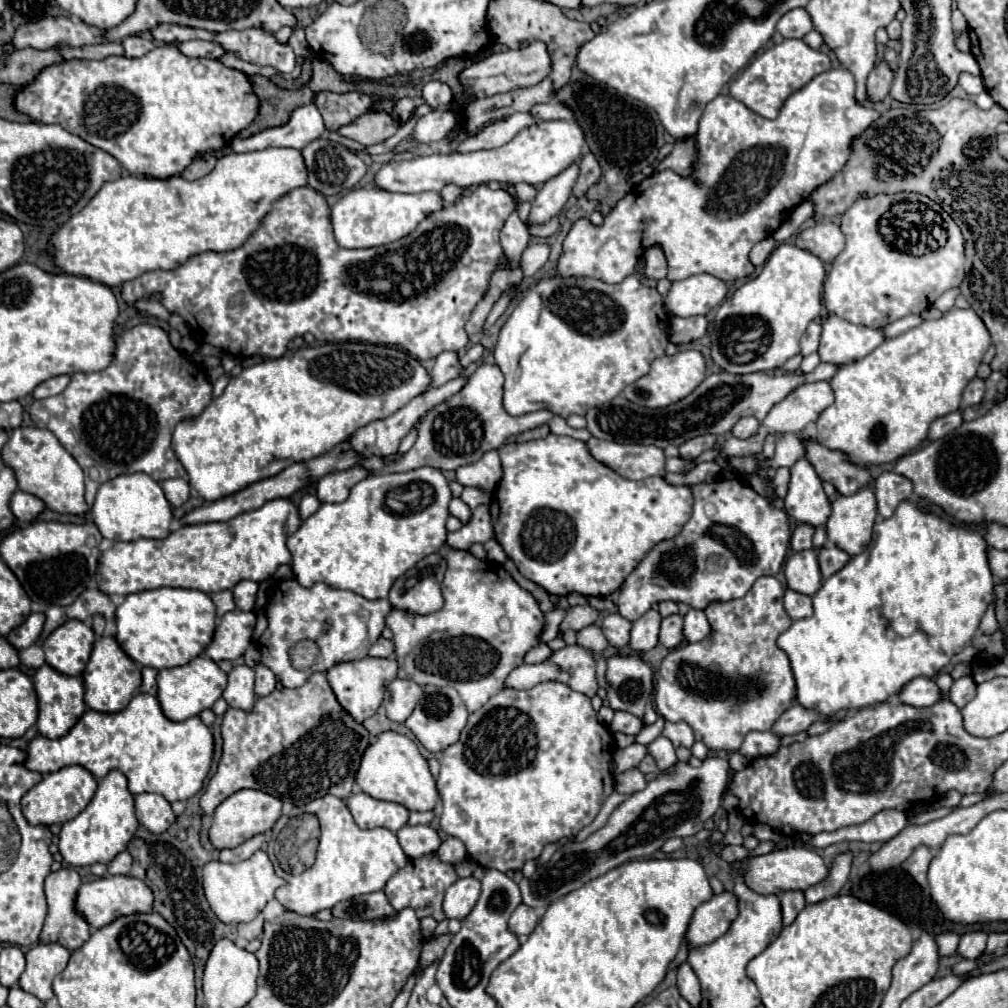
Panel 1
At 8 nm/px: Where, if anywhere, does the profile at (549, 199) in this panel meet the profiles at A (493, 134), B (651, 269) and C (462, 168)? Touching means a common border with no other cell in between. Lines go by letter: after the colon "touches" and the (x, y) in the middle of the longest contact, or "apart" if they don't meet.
A: apart
B: apart
C: touches (559, 172)

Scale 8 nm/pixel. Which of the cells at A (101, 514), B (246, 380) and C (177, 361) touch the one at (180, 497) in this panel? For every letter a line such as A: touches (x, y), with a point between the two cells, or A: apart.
A: touches (165, 496)
B: touches (190, 486)
C: touches (174, 477)

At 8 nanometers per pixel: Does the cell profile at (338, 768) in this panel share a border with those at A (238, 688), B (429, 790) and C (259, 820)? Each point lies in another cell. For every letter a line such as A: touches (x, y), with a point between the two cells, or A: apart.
A: touches (243, 710)
B: touches (359, 762)
C: touches (248, 788)

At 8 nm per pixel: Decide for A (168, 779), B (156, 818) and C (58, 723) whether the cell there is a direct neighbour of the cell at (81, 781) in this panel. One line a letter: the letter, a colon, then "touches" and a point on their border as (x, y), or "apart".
A: touches (74, 764)
B: apart
C: apart

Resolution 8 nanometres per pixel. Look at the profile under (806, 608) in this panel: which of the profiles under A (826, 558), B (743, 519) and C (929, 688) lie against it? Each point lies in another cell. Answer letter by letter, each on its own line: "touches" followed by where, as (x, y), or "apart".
A: apart
B: apart
C: apart

